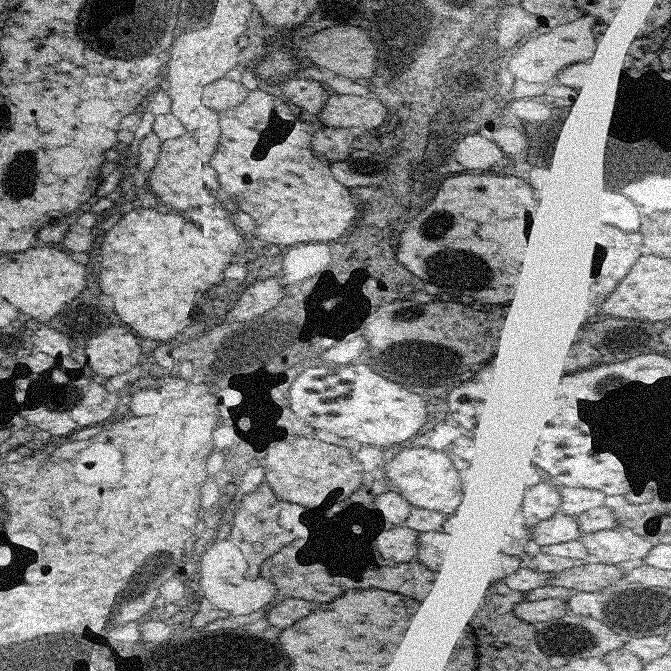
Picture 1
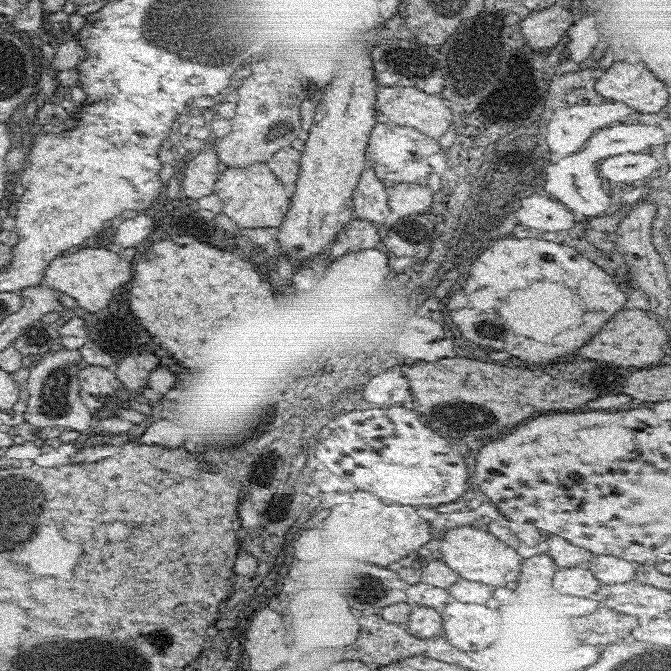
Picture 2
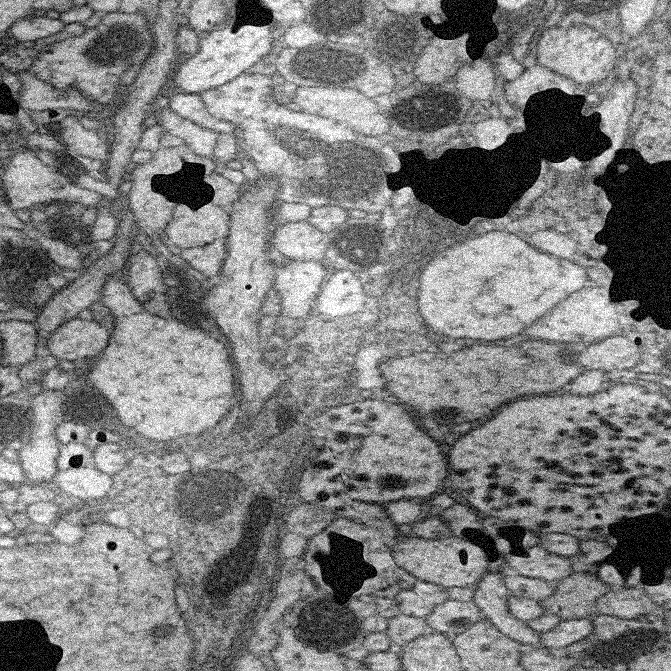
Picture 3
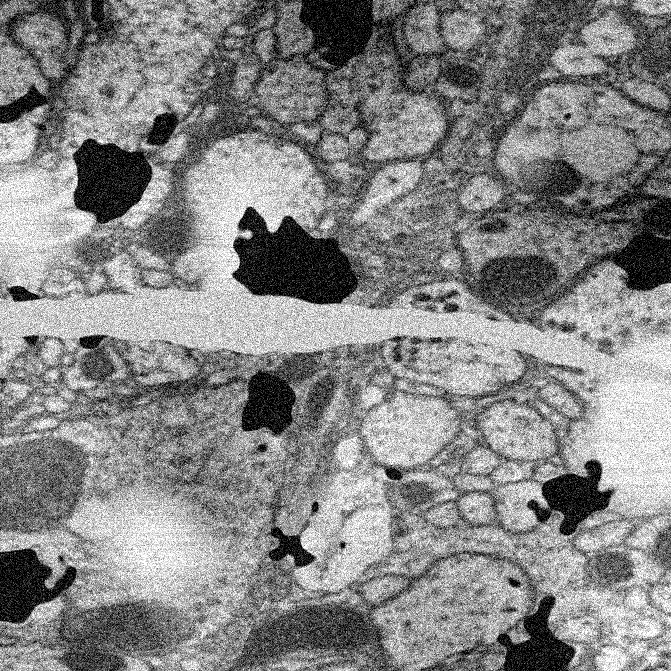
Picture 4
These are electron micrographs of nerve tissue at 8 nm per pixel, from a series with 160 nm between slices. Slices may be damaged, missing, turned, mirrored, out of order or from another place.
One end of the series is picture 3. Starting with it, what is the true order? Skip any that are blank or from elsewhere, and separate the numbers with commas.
3, 2, 4, 1

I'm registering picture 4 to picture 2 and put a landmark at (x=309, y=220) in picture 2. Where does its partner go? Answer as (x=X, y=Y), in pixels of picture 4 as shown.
(x=360, y=84)

